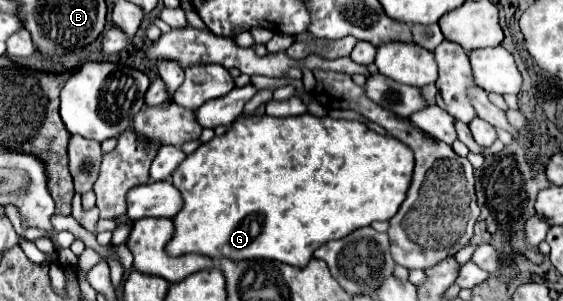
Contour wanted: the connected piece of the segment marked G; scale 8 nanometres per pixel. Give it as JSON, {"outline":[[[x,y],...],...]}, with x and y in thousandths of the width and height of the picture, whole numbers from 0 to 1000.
{"outline":[[[554,379],[512,392],[426,385],[401,445],[359,478],[309,565],[306,611],[320,631],[327,684],[306,724],[309,777],[295,811],[295,837],[302,850],[359,844],[380,877],[394,857],[416,870],[472,857],[540,890],[572,811],[611,791],[664,731],[693,731],[721,658],[732,558],[735,518],[725,485],[632,399],[561,392]]]}

